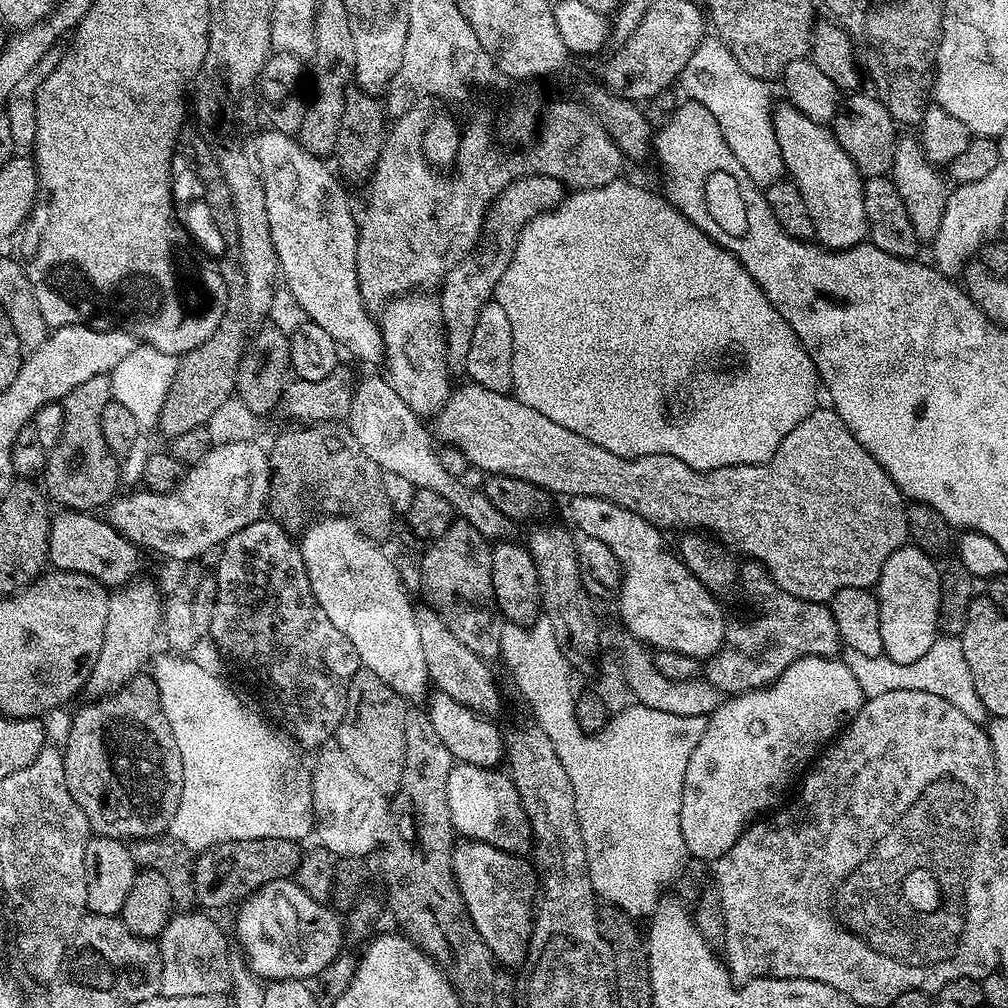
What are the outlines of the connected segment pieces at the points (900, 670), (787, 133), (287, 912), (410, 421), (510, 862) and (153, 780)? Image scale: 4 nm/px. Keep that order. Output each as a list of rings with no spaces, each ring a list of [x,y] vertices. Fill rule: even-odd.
[[[941,635],[934,646],[930,646],[930,650],[918,658],[918,662],[899,664],[885,655],[867,656],[853,652],[847,663],[854,678],[858,678],[865,697],[890,694],[890,690],[926,690],[926,694],[938,694],[938,698],[946,698],[950,706],[958,706],[958,710],[962,710],[970,722],[983,725],[989,719],[990,713],[986,706],[982,706],[978,690],[974,690],[974,678],[970,674],[970,665],[966,663],[962,642],[955,636]]]
[[[787,102],[777,103],[772,113],[774,134],[778,138],[778,150],[782,150],[784,171],[802,194],[806,210],[810,210],[812,231],[815,239],[829,250],[853,248],[856,244],[865,243],[868,234],[866,210],[864,209],[864,180],[860,171],[850,162],[846,150],[838,146],[835,136],[825,125],[806,118],[795,106]]]
[[[295,879],[275,880],[252,893],[239,905],[240,913],[236,916],[236,934],[243,950],[246,952],[249,971],[259,979],[273,980],[310,980],[318,970],[325,969],[332,960],[336,960],[346,947],[341,939],[345,931],[345,923],[338,920],[337,913],[331,907],[314,899],[306,890],[296,885]],[[283,932],[313,932],[324,940],[332,940],[328,944],[328,952],[324,948],[308,948],[304,940],[296,944],[296,948],[287,948],[282,941],[276,940]],[[269,936],[272,940],[264,940]],[[340,938],[340,940],[336,940]]]
[[[383,375],[380,376],[362,377],[356,393],[352,396],[352,405],[348,408],[346,423],[348,429],[354,434],[354,438],[358,438],[362,450],[366,450],[366,454],[370,454],[370,458],[374,458],[374,462],[381,472],[389,477],[397,476],[398,479],[412,484],[413,489],[425,488],[434,490],[434,494],[442,494],[442,498],[446,498],[446,502],[450,502],[455,515],[463,518],[463,521],[471,525],[472,529],[483,539],[485,536],[488,542],[511,533],[508,531],[514,528],[513,521],[505,520],[502,513],[494,510],[494,506],[490,506],[483,491],[471,492],[464,485],[463,479],[442,470],[437,445],[431,439],[429,439],[430,441],[424,440],[420,444],[420,439],[424,436],[424,428],[420,425],[423,424],[421,417],[412,412],[406,406],[406,402],[402,402],[402,398],[398,398],[398,394],[394,394],[389,381]]]
[[[467,838],[461,839],[452,849],[454,878],[466,902],[466,910],[478,934],[482,934],[482,942],[490,946],[490,954],[508,970],[519,969],[528,956],[534,905],[538,900],[538,873],[533,861],[524,859],[528,858]]]
[[[151,675],[130,678],[117,692],[93,699],[80,708],[68,728],[68,741],[62,744],[66,786],[86,814],[88,827],[97,836],[131,842],[147,836],[163,836],[171,829],[182,798],[182,754],[174,742],[174,730],[162,710],[160,691]]]

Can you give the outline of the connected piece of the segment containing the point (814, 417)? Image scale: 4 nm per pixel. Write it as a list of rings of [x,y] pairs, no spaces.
[[[464,382],[461,388],[453,387],[451,389],[448,399],[444,401],[444,405],[440,407],[440,411],[434,417],[434,423],[436,423],[437,436],[435,439],[441,445],[460,448],[462,454],[466,454],[468,463],[473,469],[481,468],[484,474],[494,476],[522,478],[534,486],[546,489],[550,494],[561,492],[565,498],[574,496],[602,498],[606,502],[614,502],[616,508],[638,514],[643,520],[661,530],[680,528],[679,530],[699,530],[701,533],[711,534],[733,553],[739,554],[741,557],[744,555],[744,558],[748,560],[757,560],[770,574],[770,578],[774,578],[774,582],[778,582],[778,586],[782,590],[786,590],[786,594],[794,594],[794,598],[802,598],[810,602],[822,604],[831,601],[832,596],[838,594],[838,590],[843,588],[871,589],[880,580],[882,566],[886,566],[886,558],[890,558],[890,554],[894,554],[899,548],[905,547],[908,540],[908,523],[906,522],[908,510],[904,493],[890,478],[890,474],[886,474],[883,466],[865,450],[862,442],[858,442],[858,438],[854,438],[854,434],[850,434],[846,422],[842,422],[840,415],[830,406],[817,406],[810,415],[802,418],[802,422],[798,422],[798,426],[794,426],[794,430],[790,430],[790,434],[786,434],[786,438],[782,438],[782,446],[778,446],[776,453],[765,464],[735,464],[725,468],[715,468],[709,472],[694,470],[673,456],[610,454],[610,450],[602,450],[602,446],[594,446],[594,442],[582,438],[582,434],[574,434],[574,430],[566,430],[566,426],[558,426],[558,422],[550,422],[550,418],[546,418],[546,414],[538,414],[538,410],[530,410],[530,406],[526,406],[508,392],[486,390],[486,386],[471,382]]]

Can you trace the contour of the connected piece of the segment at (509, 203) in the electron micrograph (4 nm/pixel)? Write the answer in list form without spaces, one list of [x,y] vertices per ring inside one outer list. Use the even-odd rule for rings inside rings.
[[[531,173],[512,180],[496,196],[495,202],[488,208],[484,217],[482,248],[488,252],[469,252],[462,262],[458,262],[458,266],[454,266],[444,275],[438,288],[438,299],[446,329],[444,340],[448,351],[447,361],[453,369],[464,368],[466,354],[470,354],[470,338],[474,338],[474,322],[478,322],[482,306],[493,299],[496,285],[499,284],[506,266],[512,261],[512,252],[516,249],[521,230],[534,217],[553,210],[565,194],[565,185],[549,175]]]

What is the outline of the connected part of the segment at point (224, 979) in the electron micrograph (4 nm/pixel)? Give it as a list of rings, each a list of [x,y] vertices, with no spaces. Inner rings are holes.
[[[184,910],[173,915],[158,937],[162,954],[159,995],[182,998],[189,994],[225,995],[234,983],[234,967],[228,961],[228,940],[204,910]]]

